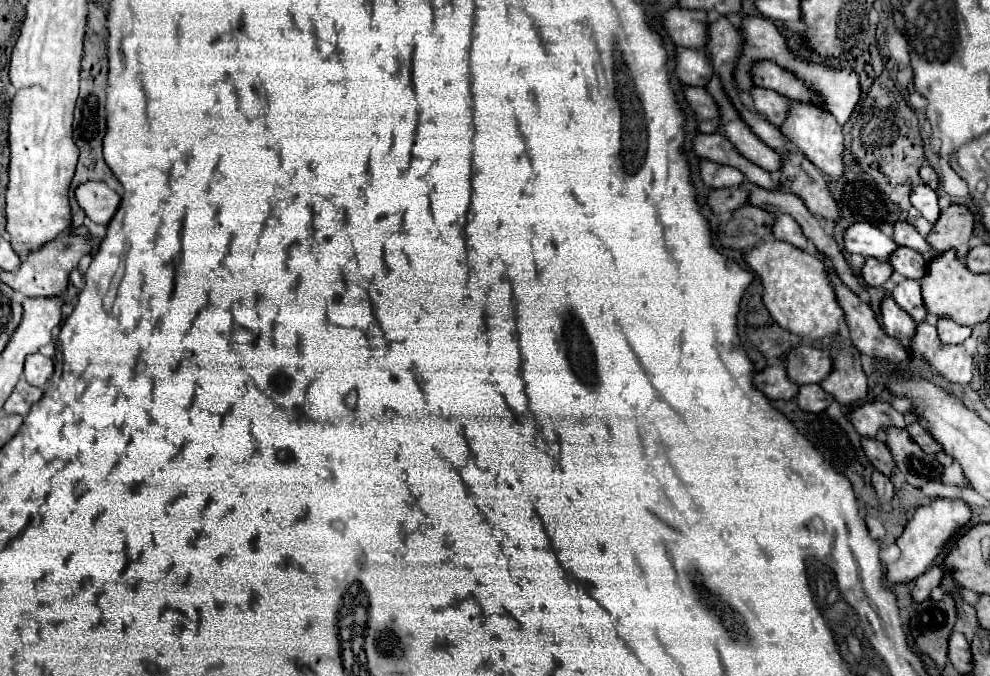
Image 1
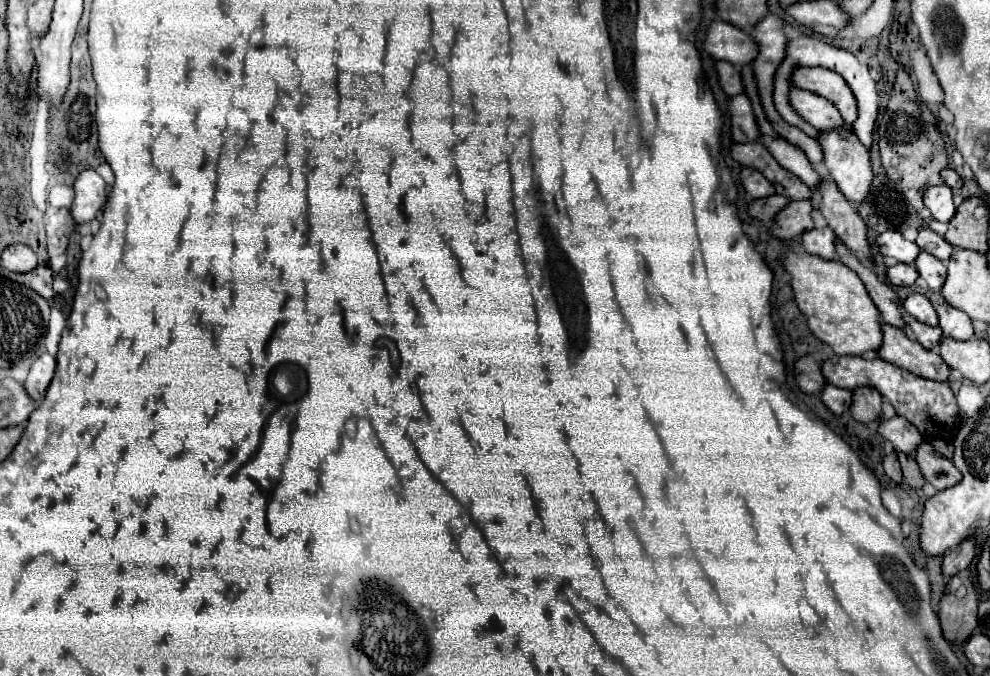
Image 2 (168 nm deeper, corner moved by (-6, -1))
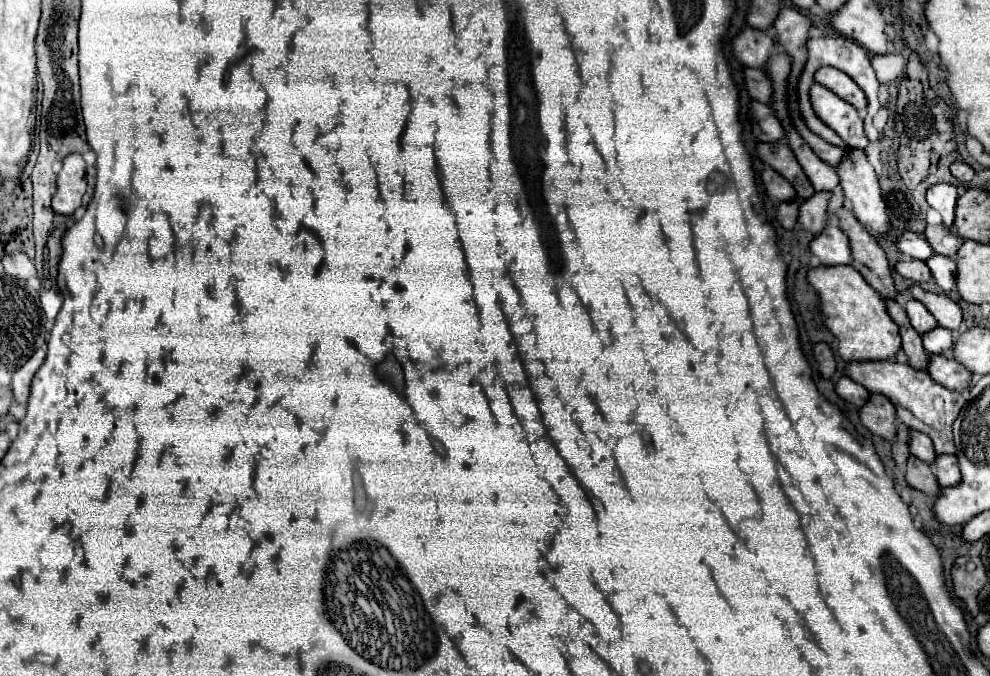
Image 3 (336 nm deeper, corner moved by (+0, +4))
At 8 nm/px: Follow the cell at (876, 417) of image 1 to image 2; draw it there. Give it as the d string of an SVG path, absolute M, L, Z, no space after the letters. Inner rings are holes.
M895 415L891 419L883 419L879 423L879 427L877 427L877 433L885 441L891 441L897 451L903 451L903 453L909 453L909 455L913 455L915 445L919 445L919 441L923 441L923 435L921 433L917 437L915 425L911 425L901 415Z

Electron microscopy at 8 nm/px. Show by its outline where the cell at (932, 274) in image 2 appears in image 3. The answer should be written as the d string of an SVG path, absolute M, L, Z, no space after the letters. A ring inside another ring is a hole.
M935 254L929 260L929 268L933 272L935 282L943 288L943 290L955 290L955 274L957 274L957 262L953 258Z

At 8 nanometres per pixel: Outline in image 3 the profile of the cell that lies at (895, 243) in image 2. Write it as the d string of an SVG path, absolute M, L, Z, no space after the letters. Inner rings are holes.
M905 232L899 240L897 240L897 248L903 252L903 254L909 254L911 258L917 258L917 260L927 260L929 256L933 256L933 248L929 246L927 238L923 234L917 234L917 232Z

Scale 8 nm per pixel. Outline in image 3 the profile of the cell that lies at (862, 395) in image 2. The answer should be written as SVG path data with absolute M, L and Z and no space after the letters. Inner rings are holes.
M871 394L869 402L859 410L859 418L867 430L895 442L895 406L883 394Z

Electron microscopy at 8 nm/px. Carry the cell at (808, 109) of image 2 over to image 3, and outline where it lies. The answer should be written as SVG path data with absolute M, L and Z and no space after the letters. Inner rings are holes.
M813 84L811 96L817 116L821 116L821 120L825 120L825 124L829 124L829 128L833 128L851 148L865 148L869 144L863 130L863 118L855 106L821 84Z

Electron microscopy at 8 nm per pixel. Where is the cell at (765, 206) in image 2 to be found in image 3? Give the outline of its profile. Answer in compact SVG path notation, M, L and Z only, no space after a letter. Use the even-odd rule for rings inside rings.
M797 196L795 200L791 200L791 202L781 202L781 204L777 206L777 220L779 220L779 224L781 224L783 228L793 230L793 228L797 226L801 202L803 202L803 200Z

